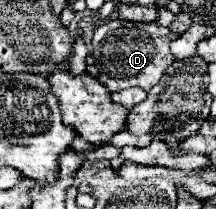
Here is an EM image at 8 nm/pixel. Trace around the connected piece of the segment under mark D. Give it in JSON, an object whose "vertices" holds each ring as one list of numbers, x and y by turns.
{"vertices":[[111,20,99,26,93,32,93,58,99,68,97,80,109,88,111,92,119,92,131,86,139,86,143,90,149,90,155,86,161,76,165,74,167,66,173,62,171,52,169,52,169,42,173,34,169,28,157,26,155,22,151,24,135,24,135,22,125,22,125,20]]}

